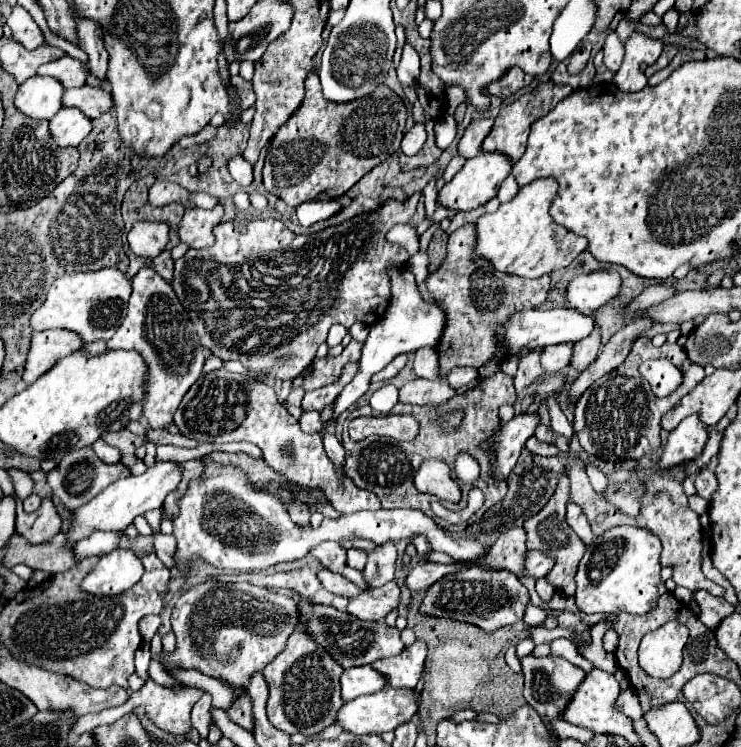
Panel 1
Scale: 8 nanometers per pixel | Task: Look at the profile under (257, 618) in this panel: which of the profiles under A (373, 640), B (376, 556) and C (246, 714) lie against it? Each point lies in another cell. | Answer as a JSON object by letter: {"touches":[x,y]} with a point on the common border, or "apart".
{"A":{"touches":[289,598]},"B":"apart","C":{"touches":[239,686]}}

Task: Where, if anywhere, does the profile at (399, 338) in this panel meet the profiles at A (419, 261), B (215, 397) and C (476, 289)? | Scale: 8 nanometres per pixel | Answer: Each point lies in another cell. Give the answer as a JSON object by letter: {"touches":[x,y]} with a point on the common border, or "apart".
{"A":{"touches":[413,275]},"B":{"touches":[326,453]},"C":{"touches":[444,321]}}

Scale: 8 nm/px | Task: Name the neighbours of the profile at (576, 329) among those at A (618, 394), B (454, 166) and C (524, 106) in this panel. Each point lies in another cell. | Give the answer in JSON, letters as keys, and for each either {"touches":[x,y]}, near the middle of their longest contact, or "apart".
{"A":"apart","B":"apart","C":"apart"}

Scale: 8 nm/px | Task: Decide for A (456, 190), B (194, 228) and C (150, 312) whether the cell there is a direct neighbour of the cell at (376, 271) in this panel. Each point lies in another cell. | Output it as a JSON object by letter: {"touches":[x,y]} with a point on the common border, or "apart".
{"A":"apart","B":{"touches":[213,236]},"C":{"touches":[188,315]}}

